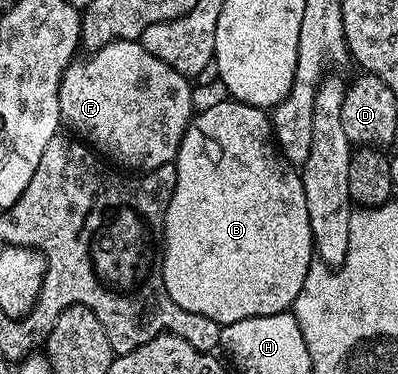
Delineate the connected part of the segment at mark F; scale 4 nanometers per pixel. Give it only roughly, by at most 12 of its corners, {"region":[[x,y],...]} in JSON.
{"region":[[139,40],[60,80],[60,119],[128,171],[171,165],[189,78]]}

